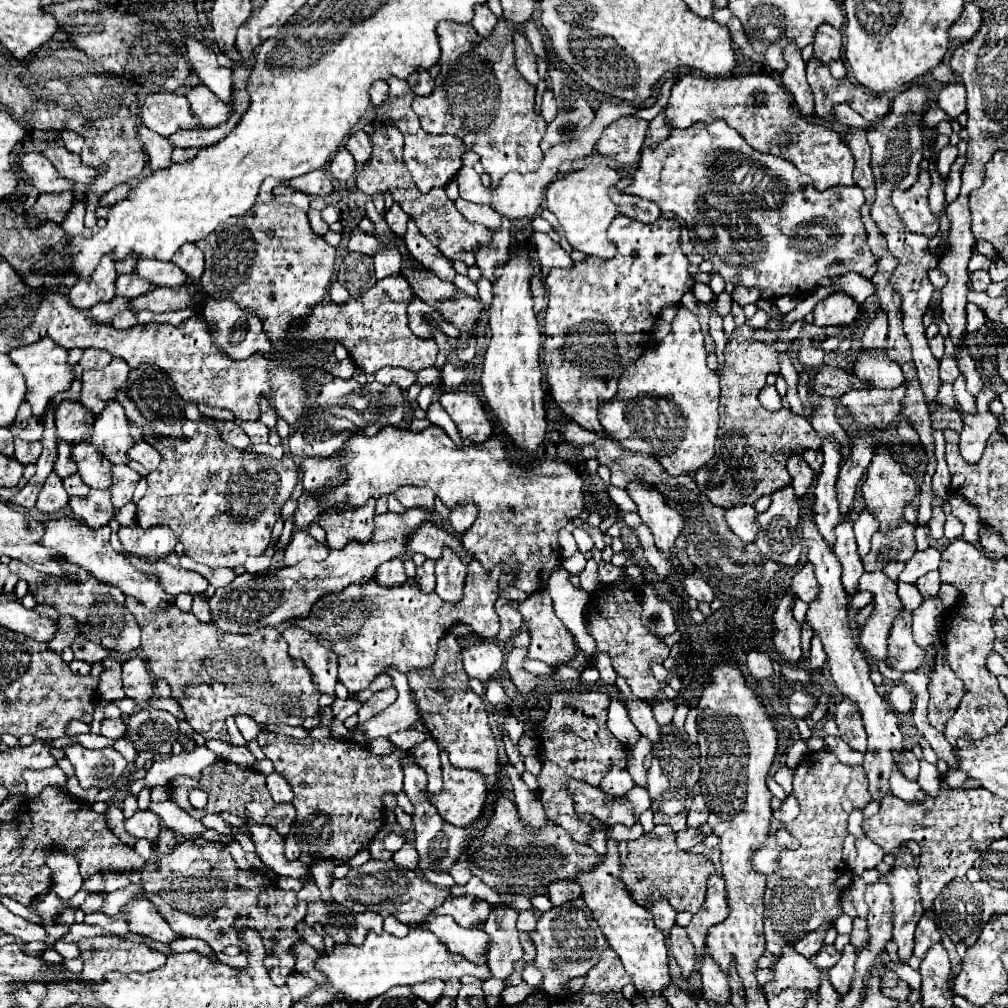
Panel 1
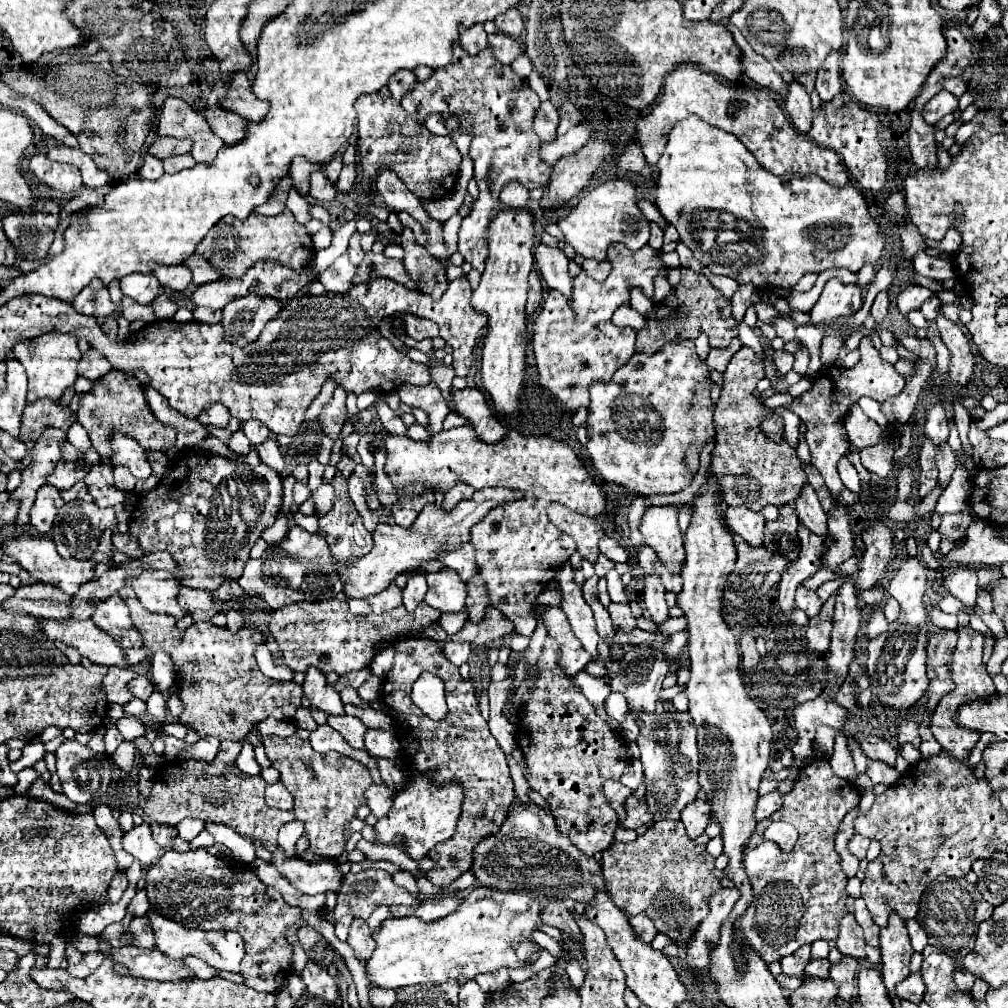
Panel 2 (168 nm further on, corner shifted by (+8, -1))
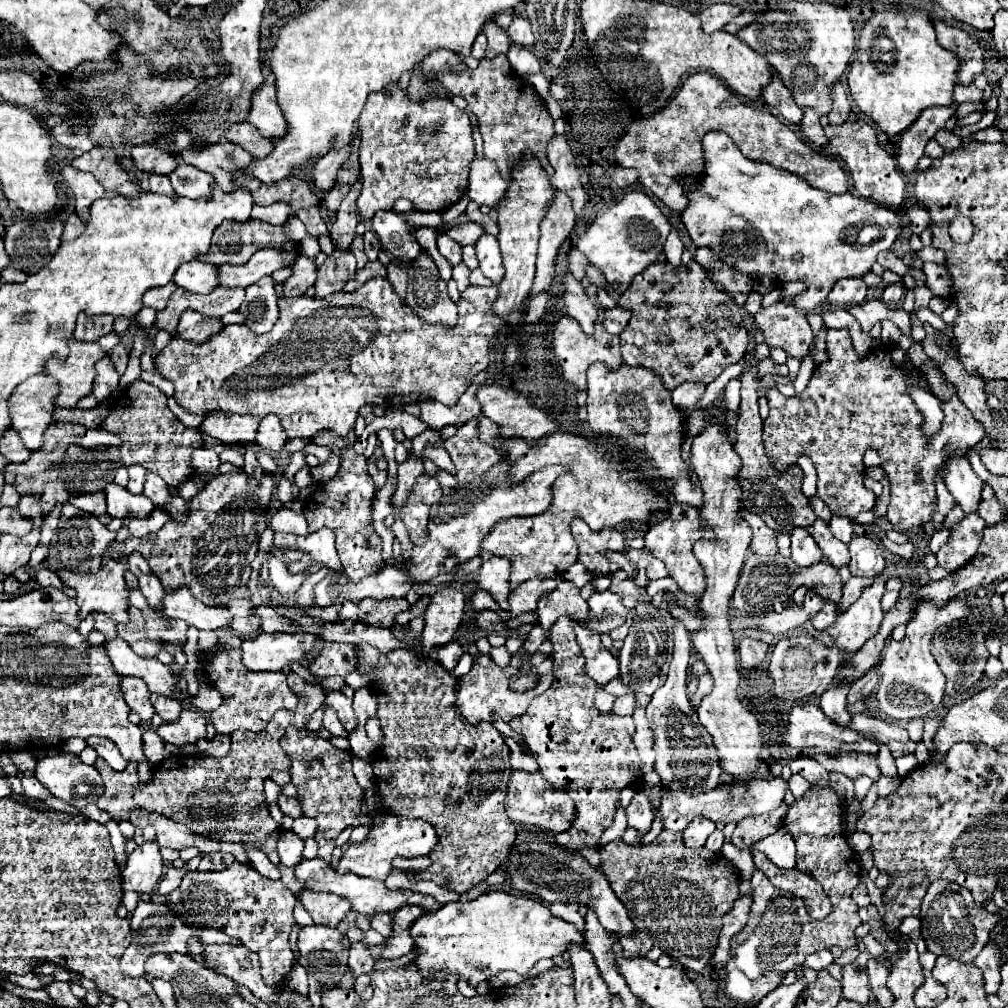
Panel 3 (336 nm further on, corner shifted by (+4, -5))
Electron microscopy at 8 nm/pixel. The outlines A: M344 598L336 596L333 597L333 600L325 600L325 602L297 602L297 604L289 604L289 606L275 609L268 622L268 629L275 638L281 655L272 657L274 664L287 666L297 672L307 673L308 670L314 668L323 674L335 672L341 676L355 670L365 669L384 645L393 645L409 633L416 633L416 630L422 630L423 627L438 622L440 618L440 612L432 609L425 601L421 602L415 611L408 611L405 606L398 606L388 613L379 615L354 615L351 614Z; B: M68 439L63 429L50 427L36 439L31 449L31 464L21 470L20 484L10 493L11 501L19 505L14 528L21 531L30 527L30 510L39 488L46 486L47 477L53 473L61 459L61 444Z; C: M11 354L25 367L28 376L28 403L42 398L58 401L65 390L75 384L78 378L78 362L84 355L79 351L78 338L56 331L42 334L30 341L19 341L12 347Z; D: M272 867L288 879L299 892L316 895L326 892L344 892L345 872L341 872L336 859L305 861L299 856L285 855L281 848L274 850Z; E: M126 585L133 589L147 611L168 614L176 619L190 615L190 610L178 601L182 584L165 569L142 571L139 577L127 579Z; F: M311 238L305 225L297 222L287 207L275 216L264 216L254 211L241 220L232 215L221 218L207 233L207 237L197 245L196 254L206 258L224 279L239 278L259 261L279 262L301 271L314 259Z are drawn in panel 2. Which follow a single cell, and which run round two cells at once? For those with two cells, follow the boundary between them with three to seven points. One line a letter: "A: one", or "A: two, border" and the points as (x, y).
A: one
B: one
C: one
D: one
E: one
F: one

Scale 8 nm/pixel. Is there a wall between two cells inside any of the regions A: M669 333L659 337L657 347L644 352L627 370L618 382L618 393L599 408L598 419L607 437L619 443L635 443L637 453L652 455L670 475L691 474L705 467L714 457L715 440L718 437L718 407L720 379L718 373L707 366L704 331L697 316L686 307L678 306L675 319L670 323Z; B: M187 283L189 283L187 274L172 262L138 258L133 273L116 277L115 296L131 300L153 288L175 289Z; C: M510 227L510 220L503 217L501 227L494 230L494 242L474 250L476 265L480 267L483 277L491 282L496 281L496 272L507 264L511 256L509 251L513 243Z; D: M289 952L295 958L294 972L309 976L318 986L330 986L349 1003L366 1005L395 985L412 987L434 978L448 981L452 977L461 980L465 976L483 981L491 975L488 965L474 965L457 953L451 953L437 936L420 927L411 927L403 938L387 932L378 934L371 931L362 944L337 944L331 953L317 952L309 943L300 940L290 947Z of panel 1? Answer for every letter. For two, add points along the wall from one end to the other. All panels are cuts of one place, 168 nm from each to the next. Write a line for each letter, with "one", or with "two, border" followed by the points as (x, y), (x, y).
A: one
B: two, border (133, 272), (136, 272), (154, 287)
C: one
D: two, border (318, 952), (313, 965), (322, 974), (327, 984)

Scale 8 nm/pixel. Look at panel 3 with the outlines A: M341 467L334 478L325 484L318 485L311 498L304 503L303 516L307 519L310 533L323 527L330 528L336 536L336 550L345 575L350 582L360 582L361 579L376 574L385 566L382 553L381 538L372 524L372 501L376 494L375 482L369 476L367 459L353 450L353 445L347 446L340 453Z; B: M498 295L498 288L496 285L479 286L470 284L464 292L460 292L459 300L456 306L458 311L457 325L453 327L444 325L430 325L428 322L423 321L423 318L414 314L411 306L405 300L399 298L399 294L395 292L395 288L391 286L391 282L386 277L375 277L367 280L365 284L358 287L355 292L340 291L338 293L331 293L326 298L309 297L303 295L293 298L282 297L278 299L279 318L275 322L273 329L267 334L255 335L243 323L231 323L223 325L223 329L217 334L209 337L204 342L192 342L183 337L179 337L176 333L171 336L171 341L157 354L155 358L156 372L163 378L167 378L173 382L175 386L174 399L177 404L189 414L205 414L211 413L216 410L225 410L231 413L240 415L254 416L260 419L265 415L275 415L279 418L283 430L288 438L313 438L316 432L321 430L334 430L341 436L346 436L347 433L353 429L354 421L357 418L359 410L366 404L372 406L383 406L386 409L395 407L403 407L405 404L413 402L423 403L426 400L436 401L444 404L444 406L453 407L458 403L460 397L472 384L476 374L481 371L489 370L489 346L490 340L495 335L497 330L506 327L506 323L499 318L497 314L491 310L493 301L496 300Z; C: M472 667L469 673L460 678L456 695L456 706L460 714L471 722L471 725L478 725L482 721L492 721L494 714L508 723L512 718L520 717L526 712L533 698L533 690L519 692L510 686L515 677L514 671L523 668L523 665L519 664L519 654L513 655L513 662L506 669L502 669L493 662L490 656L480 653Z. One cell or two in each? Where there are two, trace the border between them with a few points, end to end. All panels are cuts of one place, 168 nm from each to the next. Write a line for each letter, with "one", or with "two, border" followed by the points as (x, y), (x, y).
A: one
B: one
C: one

